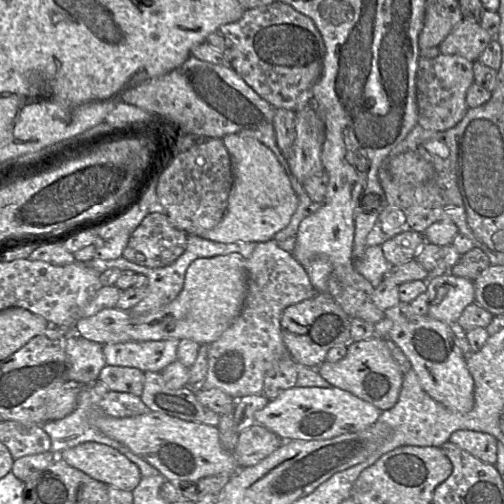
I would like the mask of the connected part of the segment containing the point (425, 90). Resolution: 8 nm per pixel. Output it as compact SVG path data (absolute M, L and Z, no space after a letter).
M439 54L433 59L420 57L416 74L418 125L429 131L454 127L468 109L466 93L473 83L473 62L462 56Z

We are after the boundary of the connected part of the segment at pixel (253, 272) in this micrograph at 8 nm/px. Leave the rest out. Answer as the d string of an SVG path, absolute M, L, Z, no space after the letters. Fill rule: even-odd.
M273 239L257 243L246 263L247 294L243 309L230 327L216 341L208 345L207 374L204 380L194 388L196 391L216 388L231 396L235 401L244 396L262 394L266 373L276 362L291 357L281 335L280 319L282 313L287 307L311 299L317 293L303 266L294 258L292 253L279 248Z

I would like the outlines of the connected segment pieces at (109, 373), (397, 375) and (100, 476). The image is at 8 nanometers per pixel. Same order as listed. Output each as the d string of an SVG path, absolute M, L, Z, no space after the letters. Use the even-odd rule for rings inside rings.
M109 366L101 370L98 380L110 391L129 393L140 397L144 387L144 372L134 367Z
M379 338L350 343L343 359L335 363L324 361L317 371L332 388L347 392L380 411L389 410L396 404L403 383L403 375L391 354L390 343L388 339Z
M97 442L66 449L58 458L91 478L123 491L133 491L142 478L136 464L116 449Z

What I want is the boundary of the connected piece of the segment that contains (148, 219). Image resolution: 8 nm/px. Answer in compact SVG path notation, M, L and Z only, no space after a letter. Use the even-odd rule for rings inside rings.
M165 213L148 214L131 233L122 256L141 266L162 268L183 254L187 237L173 226Z

